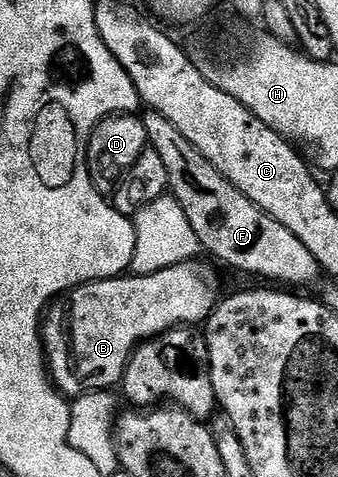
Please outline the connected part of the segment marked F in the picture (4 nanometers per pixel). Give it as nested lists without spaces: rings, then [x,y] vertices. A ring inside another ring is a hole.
[[[145,110],[142,115],[148,134],[148,145],[162,156],[166,164],[166,177],[171,198],[182,205],[182,213],[186,213],[186,221],[190,221],[190,229],[198,237],[201,248],[213,255],[213,260],[221,259],[228,267],[236,271],[245,271],[248,275],[257,275],[260,279],[269,279],[269,284],[283,285],[288,289],[304,289],[322,272],[318,261],[314,261],[314,253],[286,229],[286,225],[278,225],[274,217],[270,217],[250,197],[238,193],[166,117],[157,111]]]

